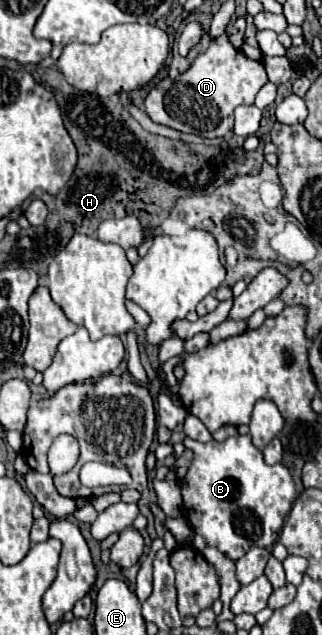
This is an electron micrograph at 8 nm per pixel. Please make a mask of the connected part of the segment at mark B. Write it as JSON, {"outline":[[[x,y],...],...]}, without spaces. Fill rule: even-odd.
{"outline":[[[235,435],[225,441],[211,439],[209,443],[185,439],[185,447],[193,449],[195,457],[185,479],[181,479],[181,493],[185,519],[195,533],[231,561],[241,559],[253,545],[271,549],[295,501],[289,469],[283,463],[267,465],[249,435]]]}

